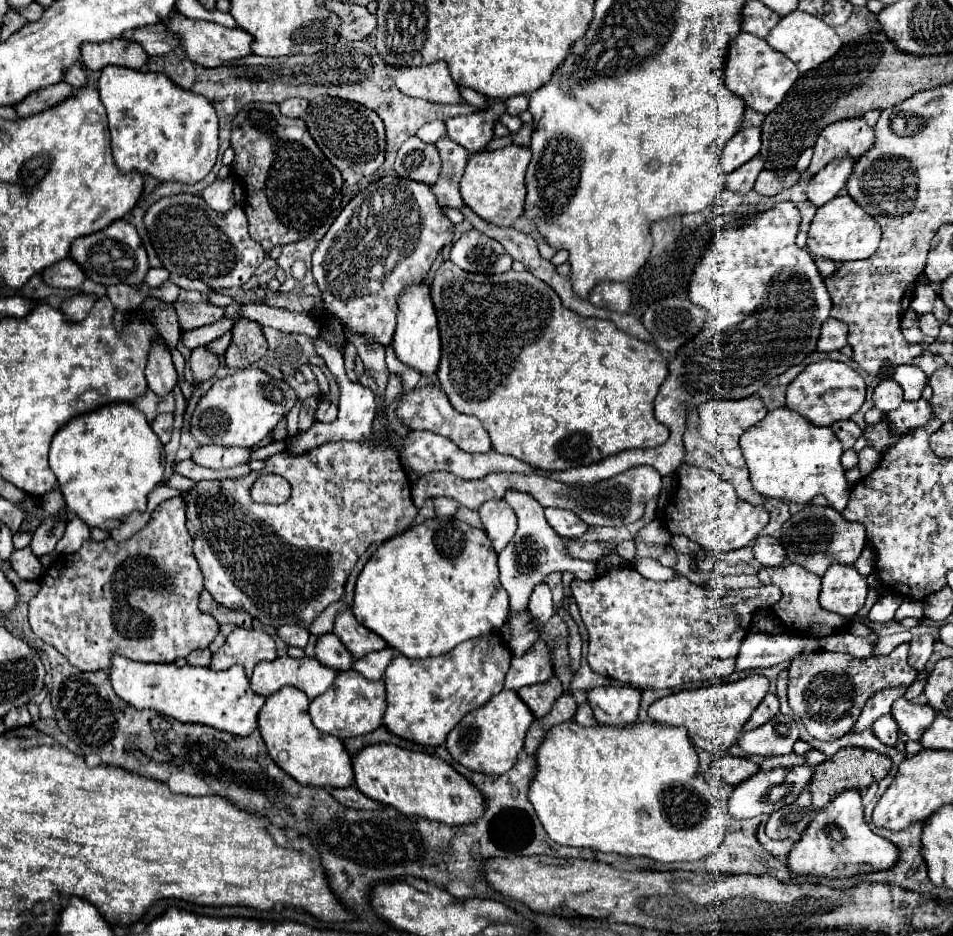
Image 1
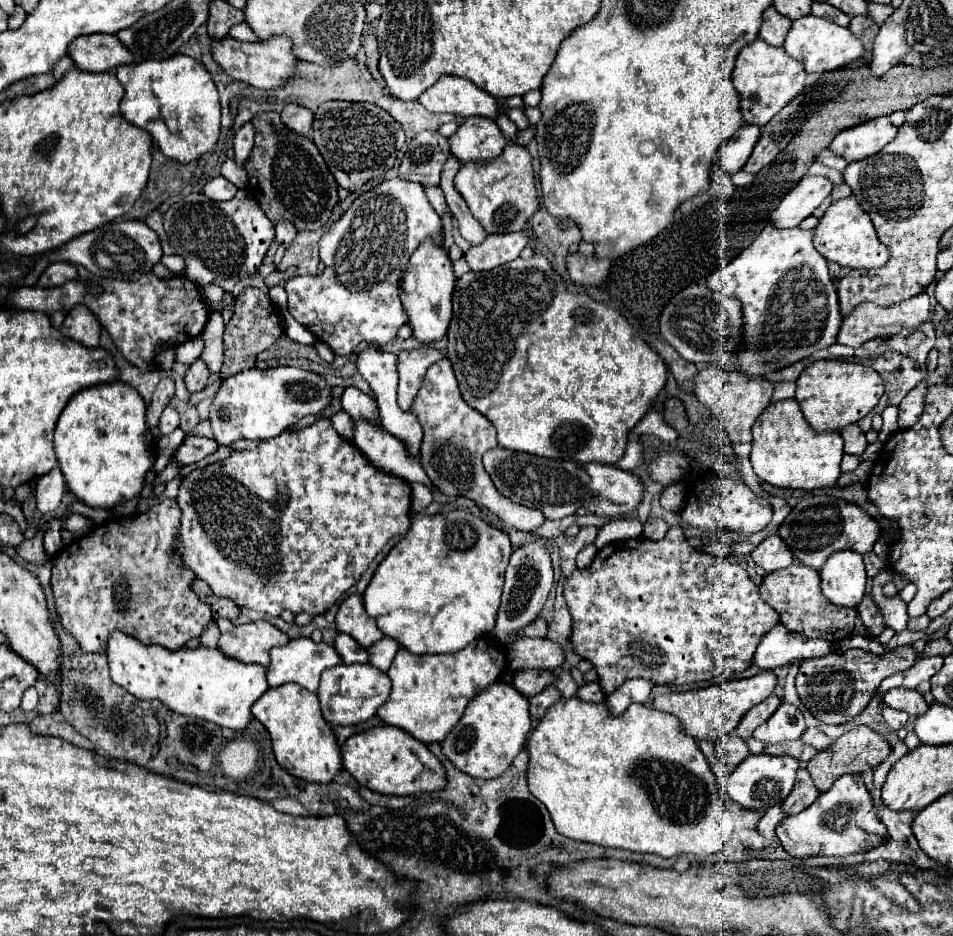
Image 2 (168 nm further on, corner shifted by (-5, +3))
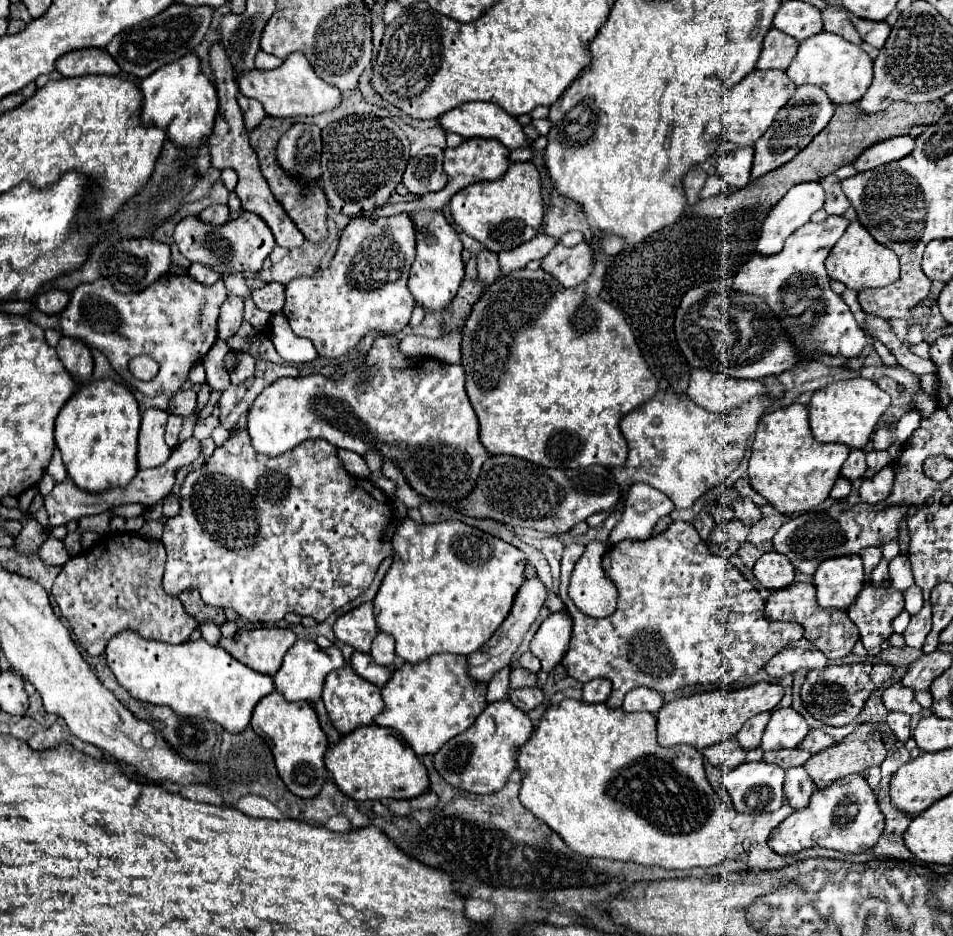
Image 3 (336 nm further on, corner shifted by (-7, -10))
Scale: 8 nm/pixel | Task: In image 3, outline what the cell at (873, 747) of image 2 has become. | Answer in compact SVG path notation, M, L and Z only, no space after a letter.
M861 723L861 725L857 725L857 729L851 735L847 735L845 739L841 739L827 751L819 751L819 755L811 755L811 759L803 767L811 775L811 779L815 781L817 787L827 787L839 777L845 777L849 773L861 773L873 765L881 765L885 755L887 755L887 749L885 749L879 729L873 727L871 723Z

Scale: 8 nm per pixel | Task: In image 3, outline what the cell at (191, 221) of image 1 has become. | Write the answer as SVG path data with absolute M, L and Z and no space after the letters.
M243 211L239 219L213 227L203 223L199 217L185 217L177 227L173 235L179 251L191 261L191 263L203 263L205 267L217 271L221 277L229 273L243 273L253 271L259 273L263 267L263 261L269 257L269 253L275 247L275 237L269 229L269 225L255 213Z

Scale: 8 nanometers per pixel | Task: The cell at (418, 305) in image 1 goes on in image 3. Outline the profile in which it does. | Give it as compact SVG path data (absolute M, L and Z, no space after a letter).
M417 209L411 213L411 219L415 221L415 261L411 265L409 275L409 289L415 297L415 303L423 305L431 311L441 311L445 305L451 303L455 297L463 277L465 277L465 265L461 259L463 243L459 239L459 233L451 227L451 223L443 217L443 213L437 209Z

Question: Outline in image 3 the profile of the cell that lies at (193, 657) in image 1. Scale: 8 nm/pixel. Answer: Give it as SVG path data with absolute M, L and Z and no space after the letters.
M203 621L203 623L199 625L199 629L201 629L201 633L203 633L203 639L205 639L207 643L211 643L211 645L217 645L217 641L219 641L219 637L221 637L217 623L213 623L213 621Z

